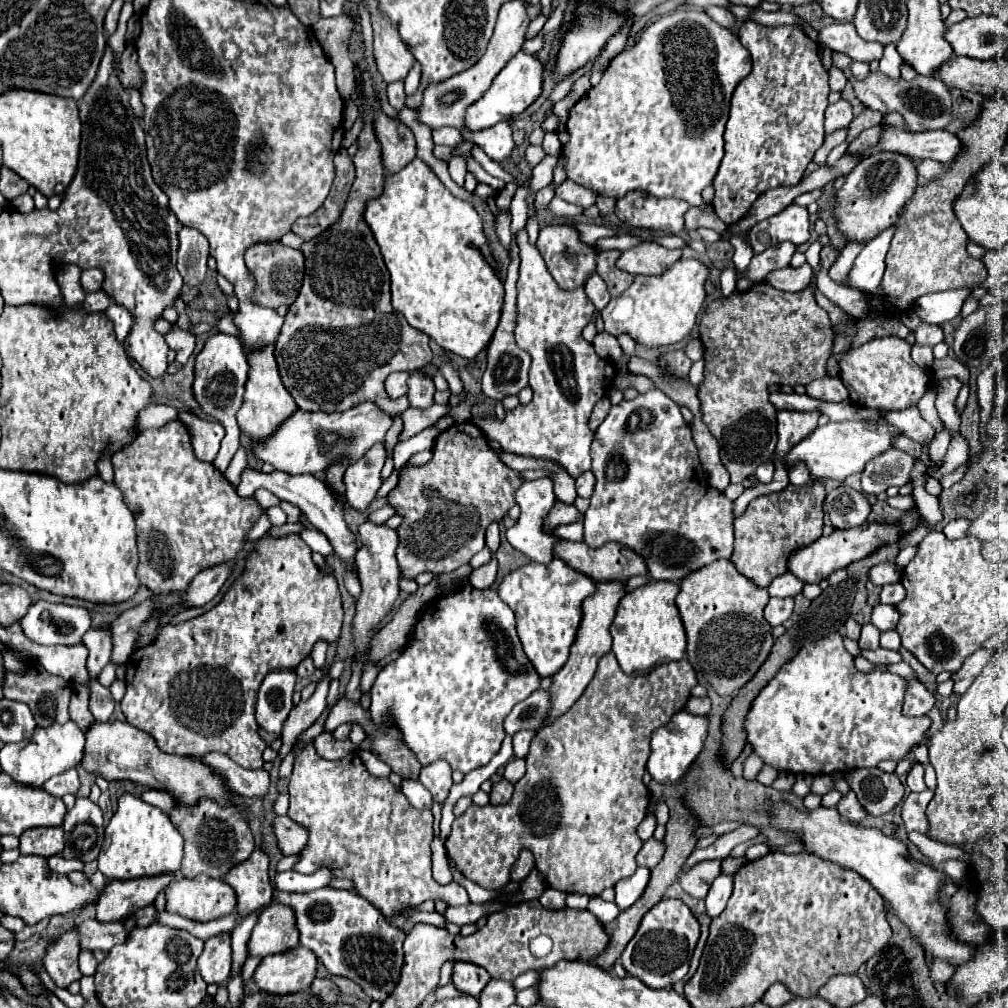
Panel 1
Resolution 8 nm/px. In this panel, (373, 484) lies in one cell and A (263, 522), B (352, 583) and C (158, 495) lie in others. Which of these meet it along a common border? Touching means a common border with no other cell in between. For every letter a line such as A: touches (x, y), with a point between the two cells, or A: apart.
A: apart
B: touches (345, 499)
C: apart

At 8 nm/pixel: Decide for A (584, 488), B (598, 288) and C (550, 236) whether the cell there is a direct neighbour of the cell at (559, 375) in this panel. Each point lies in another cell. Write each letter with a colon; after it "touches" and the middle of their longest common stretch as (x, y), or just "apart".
A: touches (583, 472)
B: touches (586, 297)
C: touches (552, 275)

